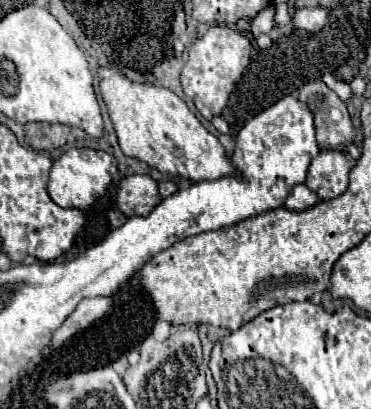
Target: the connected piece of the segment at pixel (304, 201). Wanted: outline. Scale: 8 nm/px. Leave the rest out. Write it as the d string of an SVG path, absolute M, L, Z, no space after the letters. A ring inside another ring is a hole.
M297 184L293 186L293 190L289 192L287 200L285 200L285 208L287 210L295 210L295 212L301 212L301 210L307 210L311 206L315 206L319 202L317 194L311 192L305 184Z

